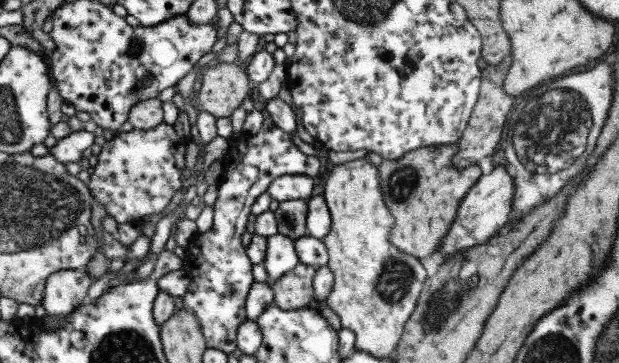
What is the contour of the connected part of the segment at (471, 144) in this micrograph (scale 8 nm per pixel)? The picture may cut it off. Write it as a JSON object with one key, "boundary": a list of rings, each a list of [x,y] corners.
{"boundary":[[[509,54],[503,57],[501,62],[486,65],[480,70],[478,97],[471,109],[467,126],[465,126],[460,140],[456,143],[457,151],[450,159],[453,167],[462,169],[467,166],[475,166],[479,164],[479,160],[491,156],[499,149],[498,144],[502,139],[508,114],[514,106],[514,97],[502,89],[502,82],[507,69],[510,68],[511,61]]]}

